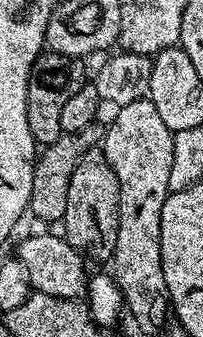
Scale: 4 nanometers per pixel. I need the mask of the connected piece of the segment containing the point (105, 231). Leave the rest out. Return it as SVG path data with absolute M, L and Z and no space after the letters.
M96 147L85 151L77 167L73 167L73 179L69 179L69 196L65 203L61 233L72 247L88 258L96 257L99 261L110 262L115 256L118 226L119 184L117 175L113 175L113 167L109 167L109 159L105 159L102 148Z

